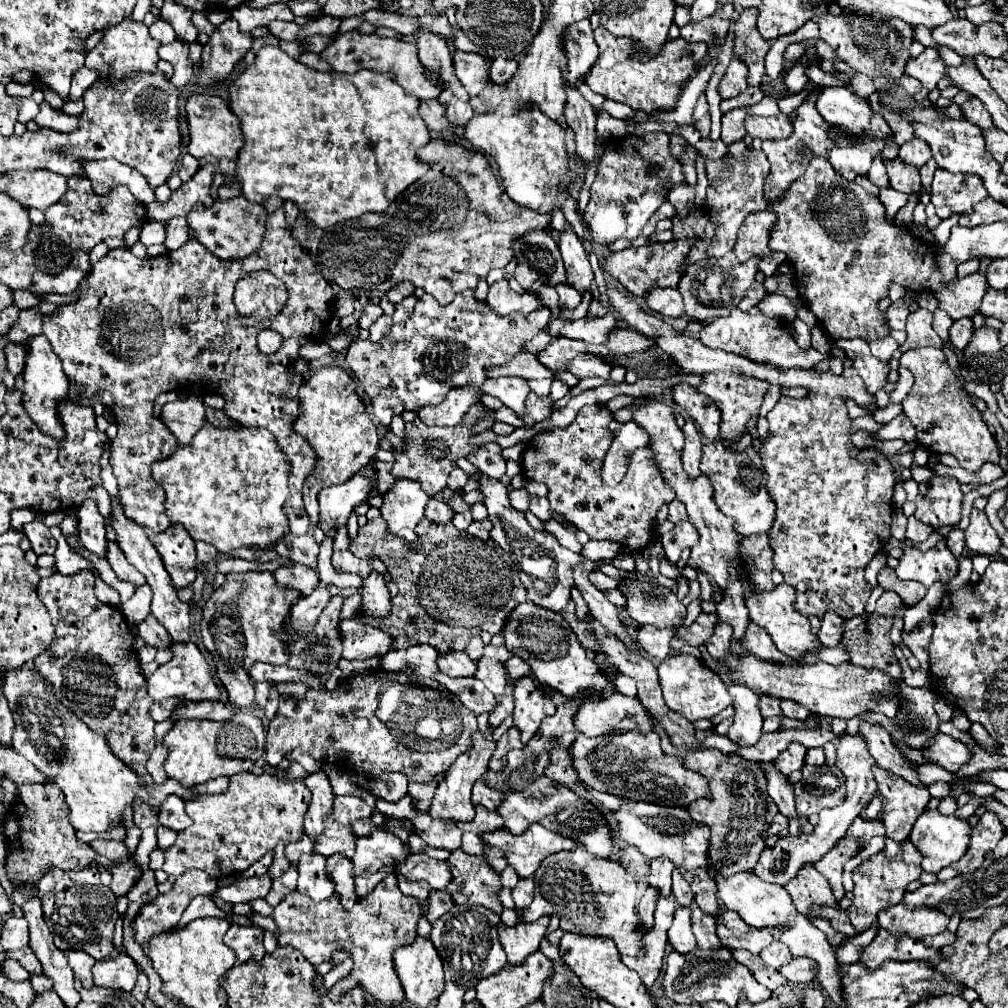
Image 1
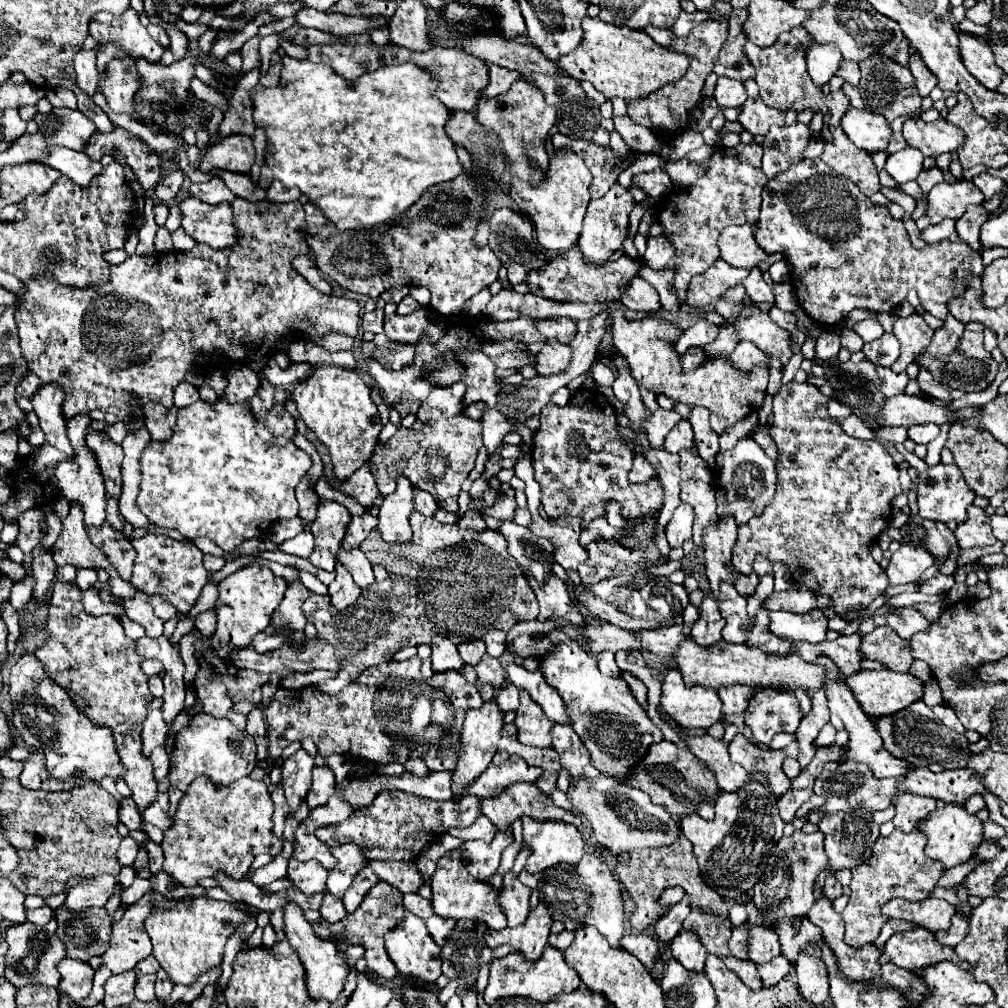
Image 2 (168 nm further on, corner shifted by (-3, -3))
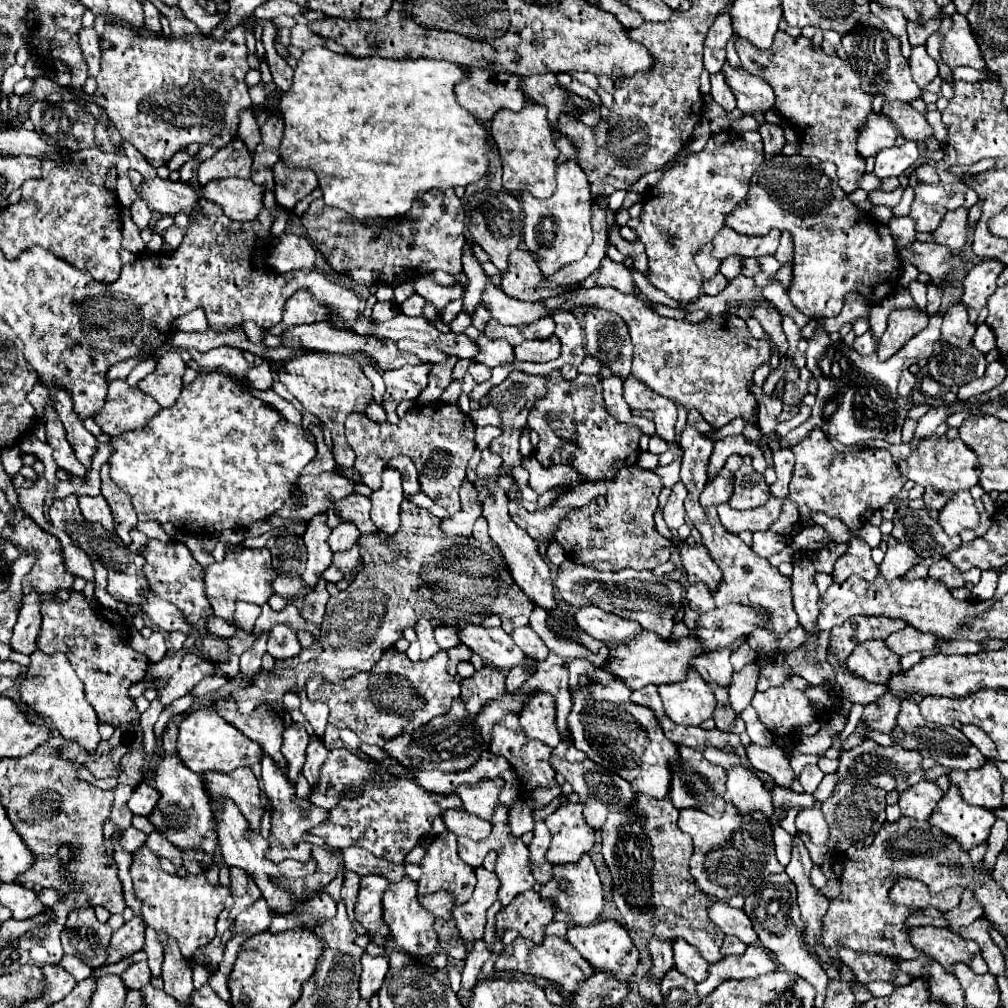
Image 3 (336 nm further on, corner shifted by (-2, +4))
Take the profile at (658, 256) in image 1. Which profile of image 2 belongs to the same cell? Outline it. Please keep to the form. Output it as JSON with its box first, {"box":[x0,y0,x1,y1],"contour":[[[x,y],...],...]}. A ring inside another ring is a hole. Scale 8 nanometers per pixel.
{"box":[526,246,646,302],"contour":[[[576,246],[554,260],[548,262],[544,270],[532,270],[528,274],[526,284],[530,286],[532,294],[552,298],[558,302],[606,302],[606,300],[618,300],[624,292],[624,286],[632,282],[632,278],[638,276],[640,268],[646,266],[640,258],[622,256],[616,262],[604,262],[604,266],[592,266],[592,262],[584,262],[584,256]]]}

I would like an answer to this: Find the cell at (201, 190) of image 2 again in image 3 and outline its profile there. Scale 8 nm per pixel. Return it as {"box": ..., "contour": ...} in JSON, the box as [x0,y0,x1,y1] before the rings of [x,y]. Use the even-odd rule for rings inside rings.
{"box":[203,179,263,221],"contour":[[[223,179],[207,183],[203,197],[217,203],[235,221],[253,221],[263,207],[263,187],[251,179]]]}

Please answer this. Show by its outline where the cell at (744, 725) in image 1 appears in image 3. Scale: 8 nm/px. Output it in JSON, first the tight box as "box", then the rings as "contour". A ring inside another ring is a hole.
{"box":[691,651,731,689],"contour":[[[711,651],[707,655],[697,655],[691,661],[691,667],[709,683],[711,689],[715,687],[729,687],[731,683],[731,661],[729,661],[731,651]]]}

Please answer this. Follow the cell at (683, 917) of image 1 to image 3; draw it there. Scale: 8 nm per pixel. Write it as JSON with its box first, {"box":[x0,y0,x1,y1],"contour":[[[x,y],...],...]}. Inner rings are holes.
{"box":[673,939,709,983],"contour":[[[677,939],[673,943],[673,951],[675,951],[675,969],[679,973],[691,977],[697,983],[701,983],[707,977],[709,963],[699,955],[699,951],[693,945],[689,945],[685,939]]]}

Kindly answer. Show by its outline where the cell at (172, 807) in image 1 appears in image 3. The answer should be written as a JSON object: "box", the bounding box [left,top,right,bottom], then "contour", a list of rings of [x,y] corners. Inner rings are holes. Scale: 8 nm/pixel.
{"box":[129,783,159,817],"contour":[[[139,783],[137,787],[135,787],[135,791],[133,791],[133,795],[131,795],[131,799],[129,799],[129,809],[135,813],[135,815],[143,815],[143,817],[147,817],[151,811],[153,811],[153,807],[157,805],[157,801],[159,801],[159,793],[157,793],[157,789],[153,789],[149,783]]]}

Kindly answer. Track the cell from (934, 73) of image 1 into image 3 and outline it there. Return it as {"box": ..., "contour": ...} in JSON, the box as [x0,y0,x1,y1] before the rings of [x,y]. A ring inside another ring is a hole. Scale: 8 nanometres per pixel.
{"box":[909,45,937,87],"contour":[[[923,45],[913,47],[909,65],[911,65],[913,81],[915,81],[919,87],[929,85],[929,83],[937,77],[937,63],[927,55],[927,51],[925,51]]]}

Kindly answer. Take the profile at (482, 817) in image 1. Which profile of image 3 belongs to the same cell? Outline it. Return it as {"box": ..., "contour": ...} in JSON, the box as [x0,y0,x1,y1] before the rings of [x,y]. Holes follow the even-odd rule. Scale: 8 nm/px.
{"box":[443,809,491,841],"contour":[[[447,809],[443,813],[443,821],[445,821],[447,831],[451,831],[455,835],[465,835],[465,837],[475,839],[475,841],[481,841],[481,839],[489,837],[489,833],[491,833],[489,821],[477,819],[475,815],[469,815],[469,813],[463,813],[463,811]]]}

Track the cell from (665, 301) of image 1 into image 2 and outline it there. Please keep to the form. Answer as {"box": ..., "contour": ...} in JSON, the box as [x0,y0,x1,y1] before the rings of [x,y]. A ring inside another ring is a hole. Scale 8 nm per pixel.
{"box":[620,278,662,314],"contour":[[[634,278],[624,290],[624,296],[620,298],[620,302],[626,304],[630,310],[644,310],[652,314],[658,314],[662,310],[658,292],[644,278]]]}

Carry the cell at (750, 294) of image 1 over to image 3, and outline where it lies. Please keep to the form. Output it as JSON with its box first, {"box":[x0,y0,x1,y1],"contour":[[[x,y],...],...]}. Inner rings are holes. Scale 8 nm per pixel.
{"box":[703,273,727,295],"contour":[[[717,273],[715,277],[703,281],[703,293],[707,293],[707,295],[717,295],[717,293],[721,293],[721,291],[725,289],[725,285],[727,285],[727,279],[725,279],[721,273]]]}

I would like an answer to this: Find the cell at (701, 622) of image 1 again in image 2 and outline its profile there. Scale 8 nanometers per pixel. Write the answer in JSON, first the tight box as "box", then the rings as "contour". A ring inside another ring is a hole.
{"box":[638,624,690,658],"contour":[[[682,624],[678,626],[662,626],[656,630],[644,630],[638,634],[638,638],[642,640],[642,650],[648,650],[660,658],[670,658],[672,654],[676,654],[676,646],[680,646],[680,642],[684,642],[684,638],[690,638],[682,632]]]}

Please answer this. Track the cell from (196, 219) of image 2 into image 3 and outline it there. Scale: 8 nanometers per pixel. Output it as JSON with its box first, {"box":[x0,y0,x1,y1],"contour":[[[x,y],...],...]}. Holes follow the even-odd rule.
{"box":[135,179,197,215],"contour":[[[145,179],[135,193],[147,201],[149,209],[155,209],[161,215],[177,215],[185,213],[189,215],[191,211],[197,211],[197,195],[195,191],[181,183],[181,181],[169,181],[169,179]]]}

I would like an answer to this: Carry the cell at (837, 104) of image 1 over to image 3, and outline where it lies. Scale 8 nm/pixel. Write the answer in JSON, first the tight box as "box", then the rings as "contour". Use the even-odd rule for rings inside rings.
{"box":[857,113,897,159],"contour":[[[873,113],[873,115],[869,115],[867,127],[863,129],[863,133],[857,139],[857,151],[865,159],[875,157],[881,149],[893,147],[895,139],[897,139],[897,129],[893,127],[893,123],[887,121],[885,115]]]}

